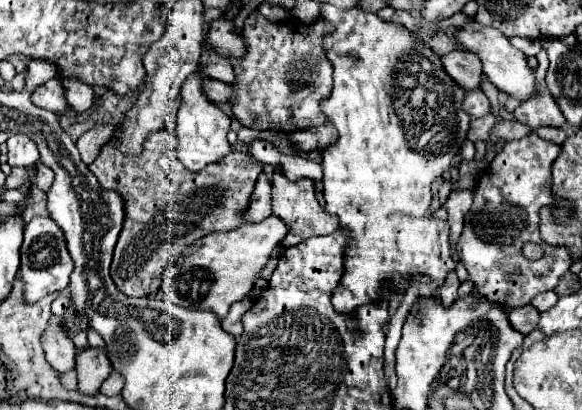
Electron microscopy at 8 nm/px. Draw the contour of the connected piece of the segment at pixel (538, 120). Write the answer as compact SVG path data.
M538 54L538 62L540 68L538 70L538 80L540 80L540 86L538 86L538 94L526 102L522 102L516 110L514 110L514 116L518 122L522 124L528 124L532 130L536 128L542 128L542 126L554 126L554 128L562 128L566 124L566 120L562 118L562 112L558 110L558 104L554 102L554 98L550 98L550 92L544 84L544 74L546 74L546 68L548 68L548 60L546 60L546 54Z

